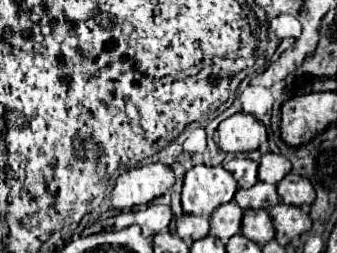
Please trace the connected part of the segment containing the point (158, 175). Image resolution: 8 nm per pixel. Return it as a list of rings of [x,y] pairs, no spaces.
[[[150,163],[134,167],[116,179],[112,189],[112,207],[130,209],[136,205],[150,203],[164,195],[174,185],[174,173],[162,163]]]

